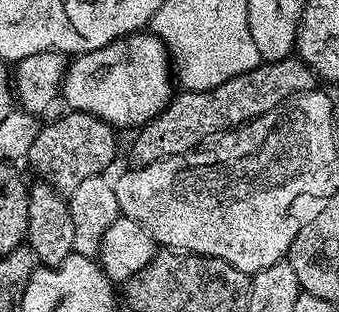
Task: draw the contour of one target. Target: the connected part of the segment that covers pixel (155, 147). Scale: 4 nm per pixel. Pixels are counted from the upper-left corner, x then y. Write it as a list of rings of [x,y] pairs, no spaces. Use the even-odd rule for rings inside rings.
[[[292,55],[280,61],[260,63],[253,67],[253,71],[233,75],[233,79],[225,79],[221,87],[213,87],[209,91],[176,92],[170,103],[134,134],[131,157],[135,161],[132,162],[136,166],[148,165],[189,153],[200,148],[208,139],[273,111],[273,107],[285,103],[285,99],[319,89],[320,85],[320,78],[315,76],[310,65],[306,65],[298,55]]]

